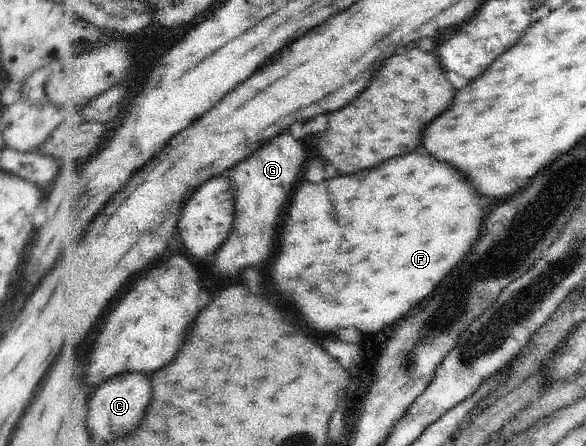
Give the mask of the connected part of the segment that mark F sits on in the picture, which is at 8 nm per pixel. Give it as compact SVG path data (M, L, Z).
M415 152L411 156L399 156L375 168L371 176L369 172L361 172L323 184L303 182L295 194L291 218L283 232L273 278L277 290L297 306L301 316L307 310L307 322L319 334L335 334L353 326L367 334L379 334L431 298L439 284L453 272L453 266L459 268L467 260L479 240L483 216L481 194L471 180L459 168L431 154Z

